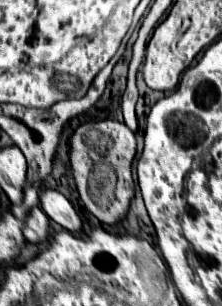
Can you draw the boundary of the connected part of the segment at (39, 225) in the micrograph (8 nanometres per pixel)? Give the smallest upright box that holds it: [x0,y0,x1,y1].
[24,207,48,243]

